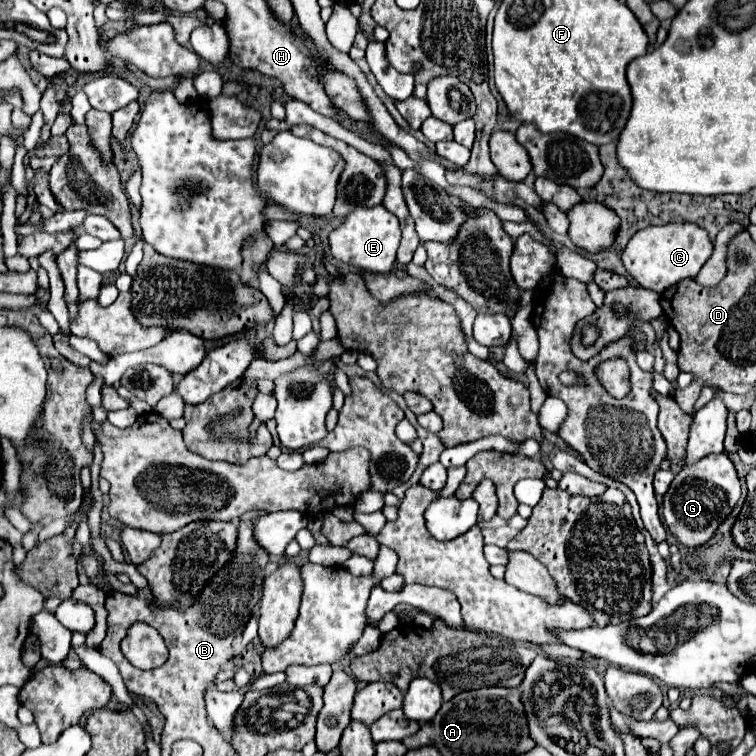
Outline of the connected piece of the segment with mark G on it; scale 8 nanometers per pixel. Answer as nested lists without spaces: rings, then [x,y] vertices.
[[[709,454],[695,464],[685,464],[675,474],[669,490],[663,496],[663,516],[665,526],[677,540],[687,548],[697,548],[705,544],[719,524],[729,516],[733,506],[741,496],[741,484],[737,478],[737,470],[729,456],[725,454]]]

